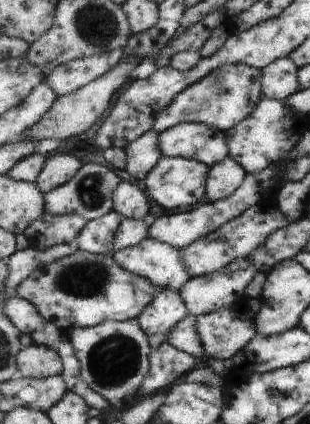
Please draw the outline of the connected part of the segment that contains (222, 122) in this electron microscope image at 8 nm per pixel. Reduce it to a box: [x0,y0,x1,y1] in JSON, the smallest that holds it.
[153,63,265,133]

